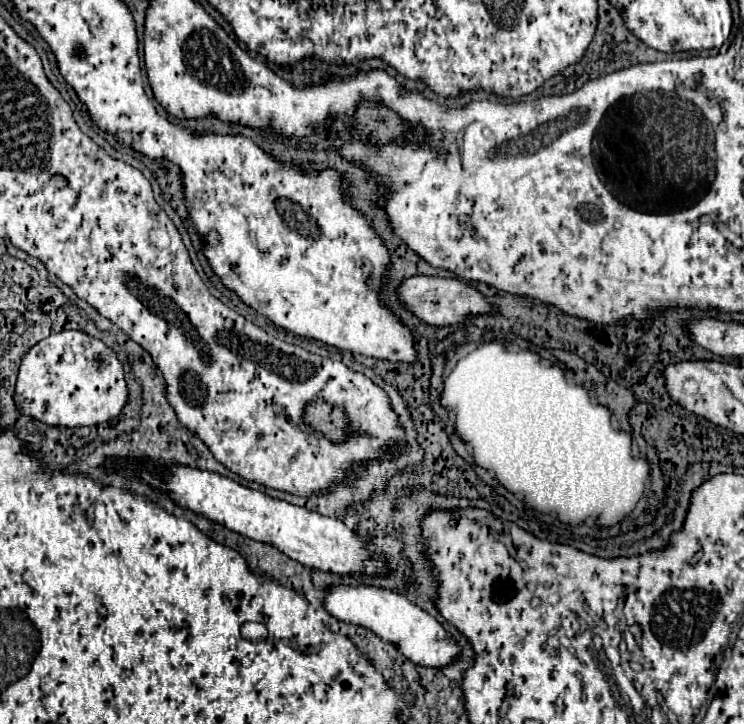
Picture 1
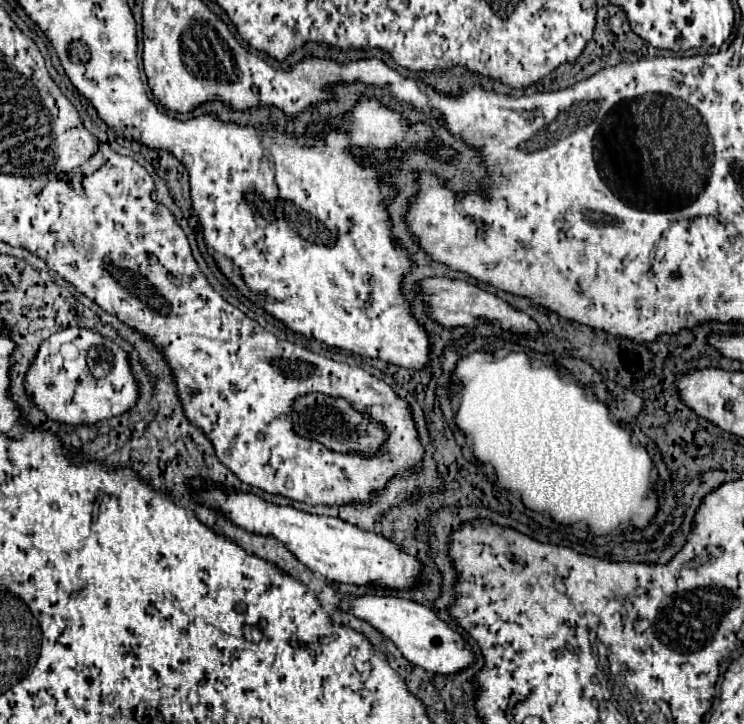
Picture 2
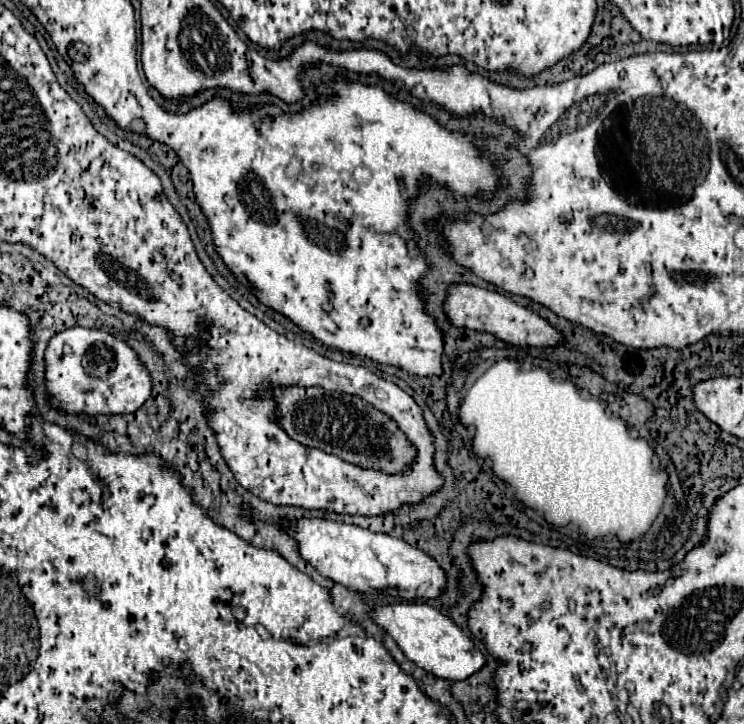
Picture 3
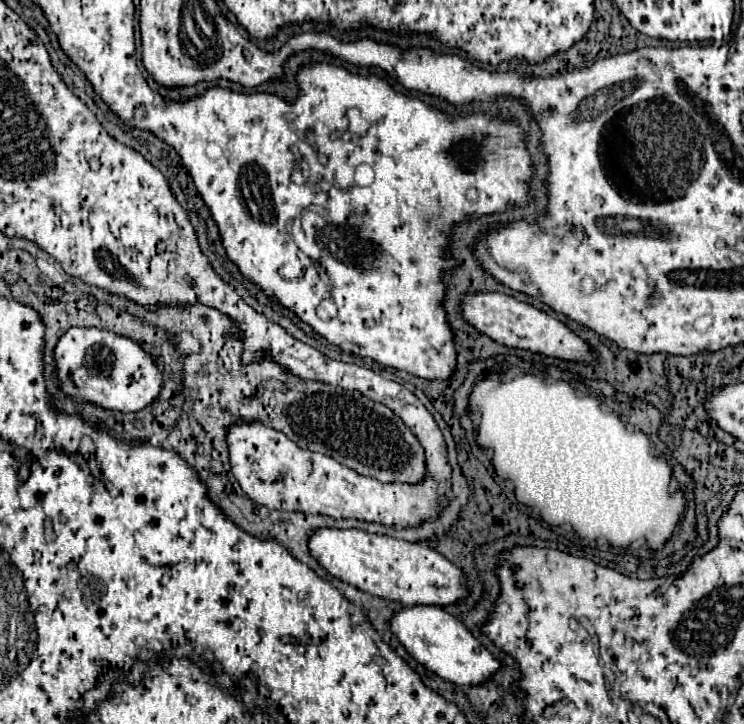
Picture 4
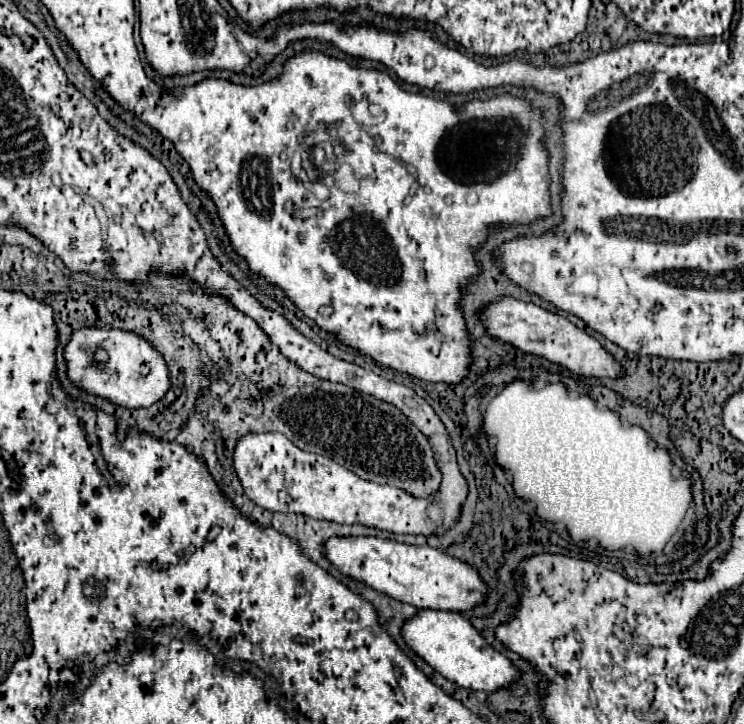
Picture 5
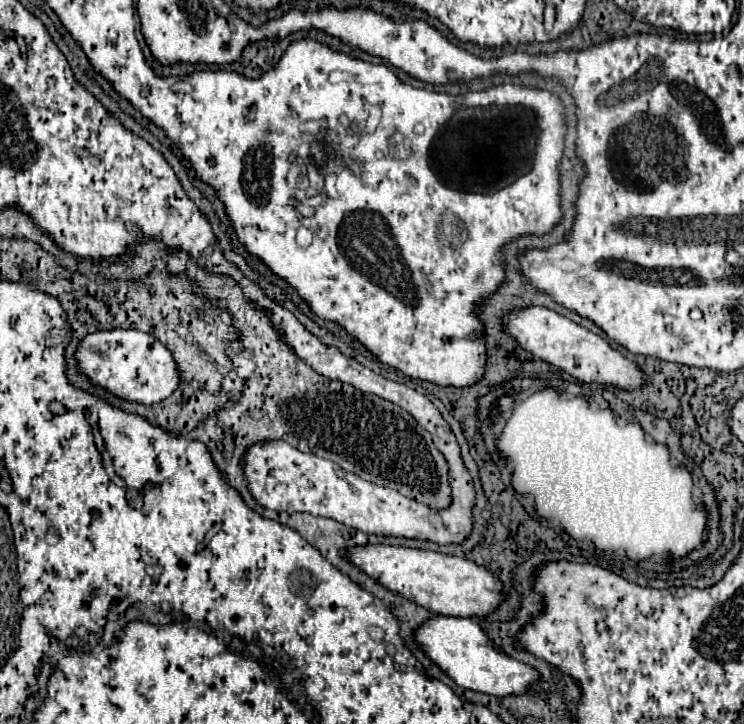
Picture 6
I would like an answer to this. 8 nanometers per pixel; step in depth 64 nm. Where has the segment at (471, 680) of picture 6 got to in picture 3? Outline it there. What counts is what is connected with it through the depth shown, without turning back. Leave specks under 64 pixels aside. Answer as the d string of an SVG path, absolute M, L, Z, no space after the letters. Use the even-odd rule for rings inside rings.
M416 602L372 604L368 614L380 628L384 628L394 638L394 642L410 662L438 678L464 680L484 666L484 656L474 646L474 642L448 616L444 616L442 612L428 604Z

